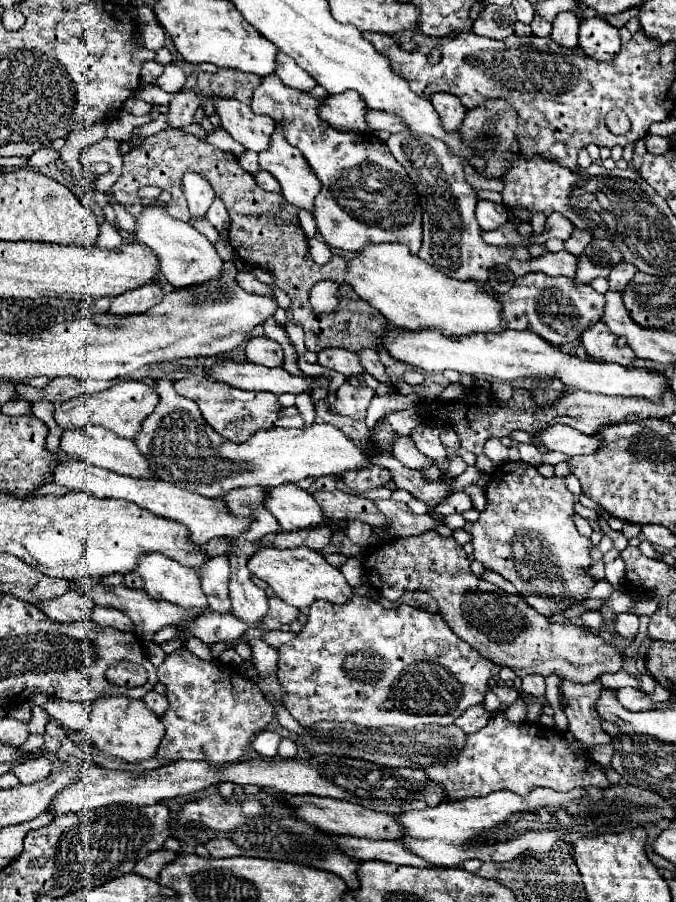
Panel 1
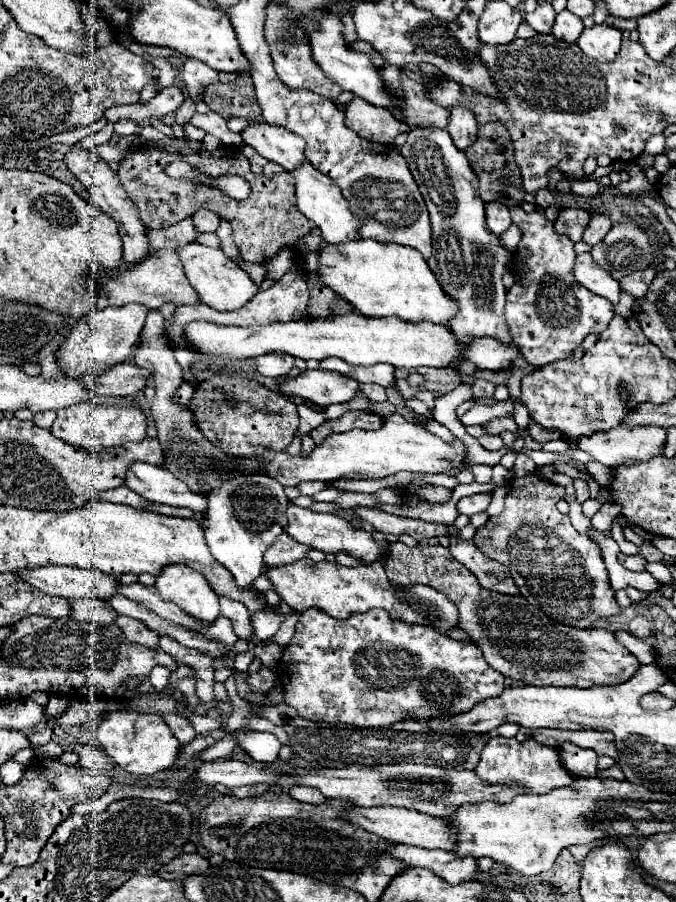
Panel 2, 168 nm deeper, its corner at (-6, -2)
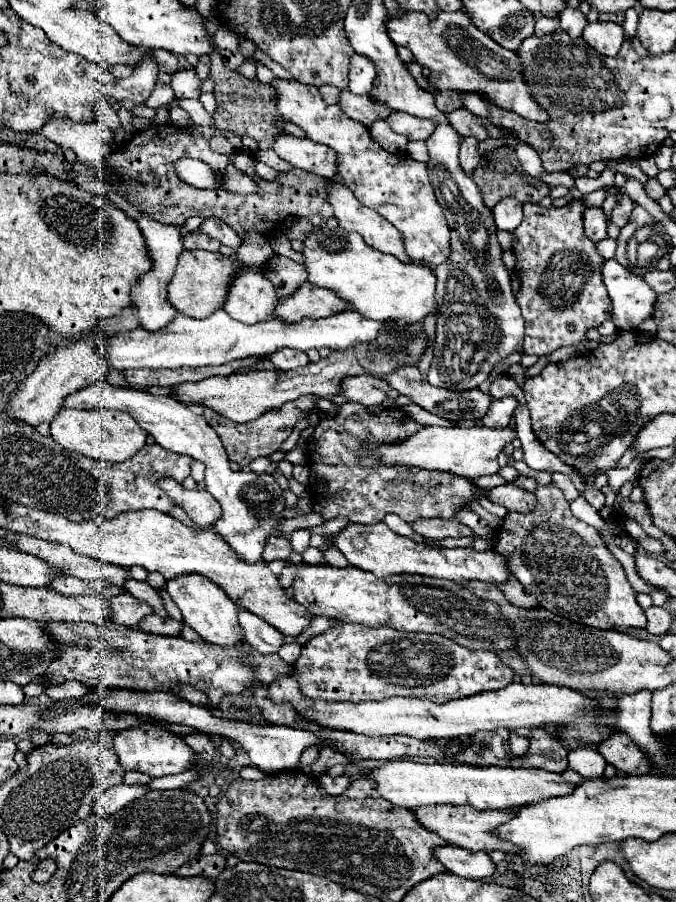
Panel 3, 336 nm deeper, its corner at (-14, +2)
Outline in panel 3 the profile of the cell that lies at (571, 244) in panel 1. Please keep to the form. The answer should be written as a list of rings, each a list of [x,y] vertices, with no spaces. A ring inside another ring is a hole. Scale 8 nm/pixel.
[[[624,195],[624,197],[618,201],[618,205],[612,209],[610,223],[612,223],[612,225],[616,225],[616,227],[624,227],[624,225],[626,225],[626,221],[628,221],[628,217],[631,216],[633,207],[634,203],[632,199]]]

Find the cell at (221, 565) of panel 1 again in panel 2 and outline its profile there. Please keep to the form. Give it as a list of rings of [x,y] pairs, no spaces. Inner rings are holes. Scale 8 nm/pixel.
[[[220,597],[220,609],[222,609],[222,615],[232,621],[232,627],[234,627],[236,637],[238,637],[238,639],[252,641],[254,633],[252,633],[248,609],[246,609],[244,605],[232,601],[232,599],[226,599],[226,597]]]

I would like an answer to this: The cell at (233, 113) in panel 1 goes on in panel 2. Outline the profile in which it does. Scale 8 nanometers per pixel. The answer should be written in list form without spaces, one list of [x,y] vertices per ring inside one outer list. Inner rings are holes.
[[[262,123],[262,125],[246,127],[240,135],[264,159],[282,165],[286,171],[292,171],[292,169],[300,167],[304,161],[308,161],[304,155],[306,145],[304,145],[302,137],[286,131],[284,127],[274,127],[274,125]]]

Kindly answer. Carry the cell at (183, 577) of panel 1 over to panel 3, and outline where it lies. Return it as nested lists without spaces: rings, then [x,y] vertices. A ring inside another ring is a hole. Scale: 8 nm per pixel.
[[[198,573],[180,575],[180,577],[174,577],[172,581],[166,581],[164,589],[170,593],[170,597],[174,599],[174,603],[182,611],[184,621],[204,641],[210,641],[214,645],[226,645],[226,647],[232,647],[232,645],[244,641],[242,633],[240,633],[238,619],[236,619],[236,611],[238,611],[236,603],[216,583],[212,583],[208,577],[198,575]]]

